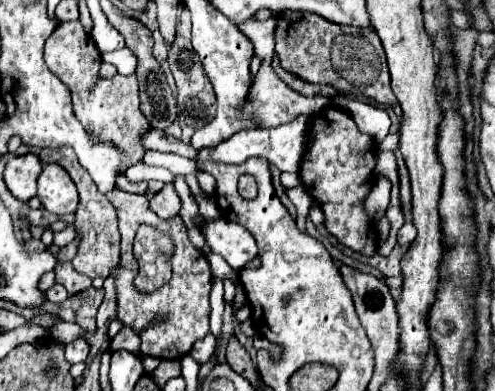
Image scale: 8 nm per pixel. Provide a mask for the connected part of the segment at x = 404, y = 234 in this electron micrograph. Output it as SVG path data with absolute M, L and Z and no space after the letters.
M403 224L403 226L399 228L399 232L397 232L397 244L399 244L399 246L411 244L413 238L415 238L415 234L417 234L417 230L415 230L413 224Z

